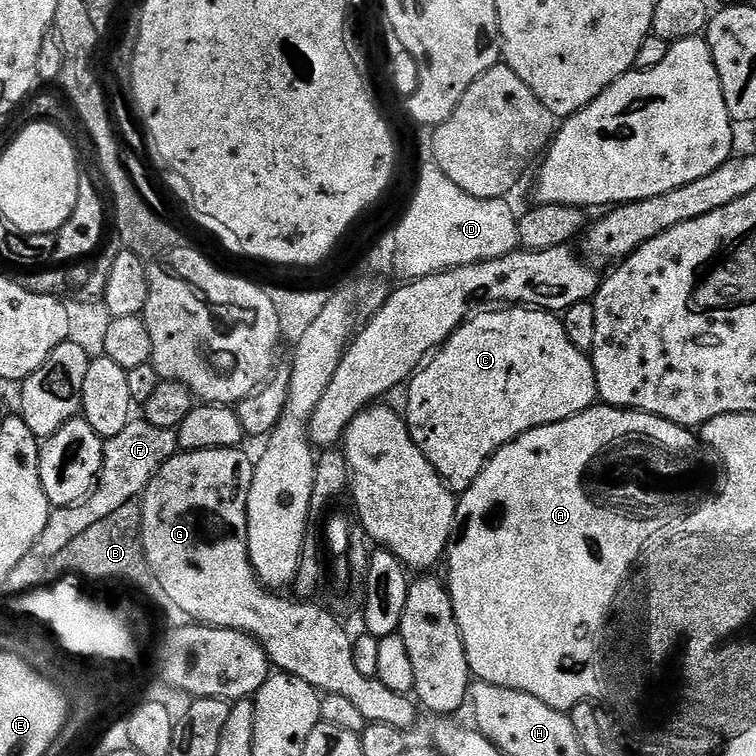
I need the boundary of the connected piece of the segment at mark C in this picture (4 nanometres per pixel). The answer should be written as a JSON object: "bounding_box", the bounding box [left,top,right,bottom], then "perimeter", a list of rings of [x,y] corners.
{"bounding_box":[406,306,598,494],"perimeter":[[[500,306],[495,310],[477,311],[408,381],[406,391],[406,419],[412,441],[456,494],[464,493],[488,465],[490,457],[514,438],[538,426],[577,416],[598,400],[596,375],[589,353],[578,350],[578,346],[566,338],[563,319],[557,313],[527,306]]]}

